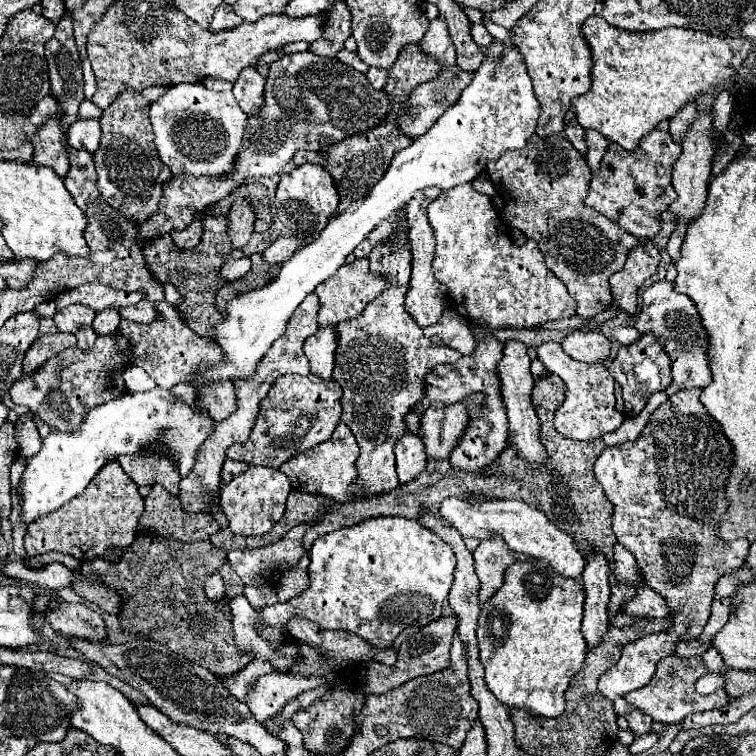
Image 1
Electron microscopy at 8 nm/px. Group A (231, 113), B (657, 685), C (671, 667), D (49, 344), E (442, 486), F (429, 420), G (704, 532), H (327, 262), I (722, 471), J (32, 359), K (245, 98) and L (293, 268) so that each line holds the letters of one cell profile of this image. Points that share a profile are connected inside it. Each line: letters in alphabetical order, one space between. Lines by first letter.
A
B C
D J
E
F
G I
H L
K

